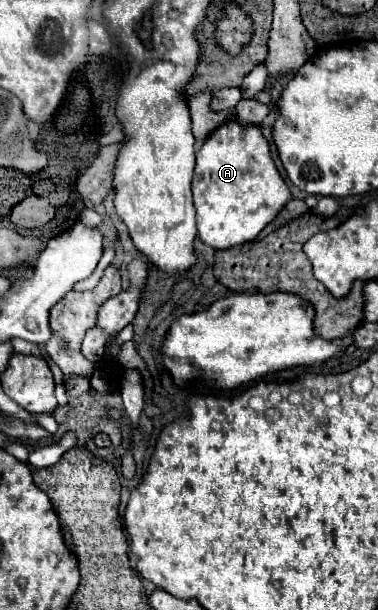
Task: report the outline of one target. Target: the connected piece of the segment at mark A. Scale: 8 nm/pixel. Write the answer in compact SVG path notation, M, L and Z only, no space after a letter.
M232 118L210 132L196 152L192 194L198 236L214 250L254 240L290 200L290 190L272 162L270 144L260 126L238 118Z

